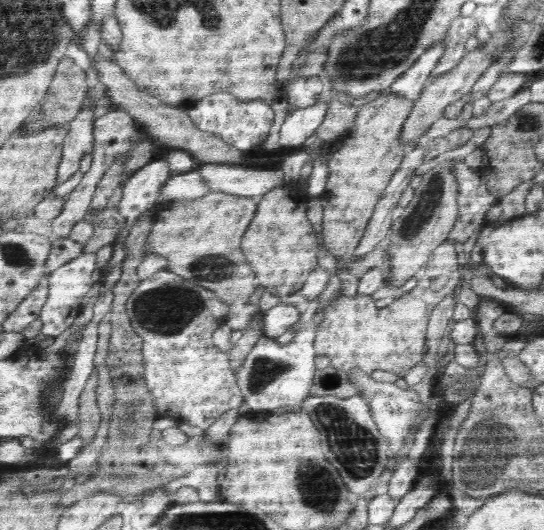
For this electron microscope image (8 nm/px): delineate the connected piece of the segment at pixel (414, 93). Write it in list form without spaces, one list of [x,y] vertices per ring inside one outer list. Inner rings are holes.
[[[447,36],[445,40],[433,44],[427,52],[423,52],[415,60],[415,64],[395,80],[390,86],[391,93],[410,101],[417,100],[421,96],[429,75],[437,67],[441,56],[445,54],[445,46],[447,46]]]

